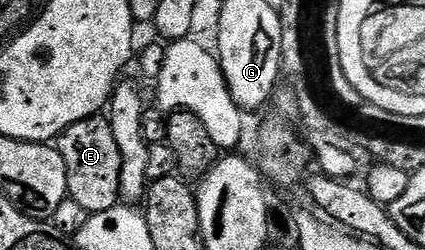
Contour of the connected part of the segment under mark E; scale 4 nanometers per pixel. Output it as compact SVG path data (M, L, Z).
M104 115L89 116L72 124L59 137L59 151L67 170L68 199L79 202L91 214L117 207L123 196L119 142L116 128Z

